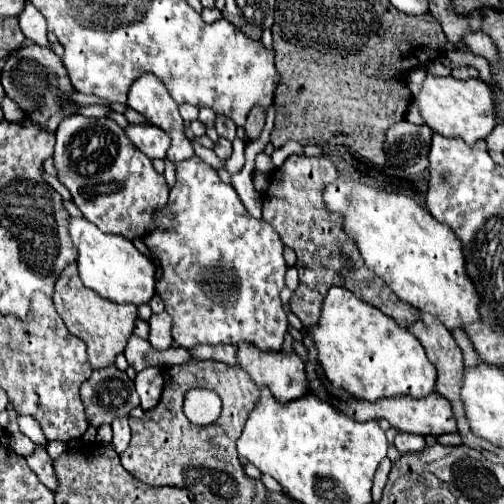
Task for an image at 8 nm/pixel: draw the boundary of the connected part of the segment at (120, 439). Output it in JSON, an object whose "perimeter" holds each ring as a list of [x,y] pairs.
{"perimeter":[[[116,417],[116,421],[112,421],[112,429],[114,429],[114,439],[112,445],[116,447],[118,453],[122,453],[128,443],[130,443],[130,427],[128,427],[128,417]]]}

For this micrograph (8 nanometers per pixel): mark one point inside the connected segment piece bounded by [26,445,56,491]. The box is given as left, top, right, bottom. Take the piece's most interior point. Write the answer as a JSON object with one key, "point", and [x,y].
{"point":[40,462]}

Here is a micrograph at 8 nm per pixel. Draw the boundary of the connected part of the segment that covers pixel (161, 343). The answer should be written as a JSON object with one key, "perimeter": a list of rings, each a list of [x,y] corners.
{"perimeter":[[[162,311],[158,315],[152,315],[148,323],[150,323],[150,337],[148,337],[150,345],[158,351],[168,349],[174,341],[172,339],[172,317],[166,311]]]}

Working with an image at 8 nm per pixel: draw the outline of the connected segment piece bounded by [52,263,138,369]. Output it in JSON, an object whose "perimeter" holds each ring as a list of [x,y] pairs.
{"perimeter":[[[76,263],[68,265],[60,279],[56,281],[56,289],[54,289],[54,297],[52,297],[58,315],[64,319],[68,331],[76,337],[82,337],[82,341],[88,345],[88,359],[90,365],[94,369],[100,367],[108,367],[114,363],[116,355],[124,351],[132,331],[134,331],[134,321],[138,319],[138,307],[132,303],[114,303],[114,301],[106,301],[104,297],[100,297],[98,293],[94,293],[92,289],[84,287],[80,277],[78,277],[78,269]]]}

